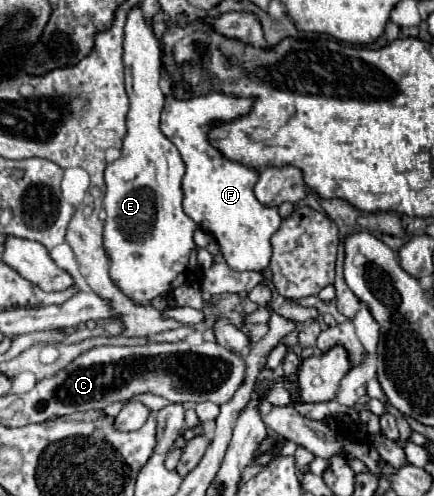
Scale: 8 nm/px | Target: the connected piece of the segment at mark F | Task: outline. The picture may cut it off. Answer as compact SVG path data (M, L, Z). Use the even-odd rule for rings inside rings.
M209 93L191 99L177 99L169 95L161 113L161 131L179 149L185 161L183 209L197 223L199 229L215 237L215 241L221 247L223 259L235 271L267 269L271 259L269 239L281 225L277 207L269 209L261 205L253 195L257 171L225 159L207 141L207 133L215 121L233 121L249 111L251 111L251 99L237 99L223 93Z

